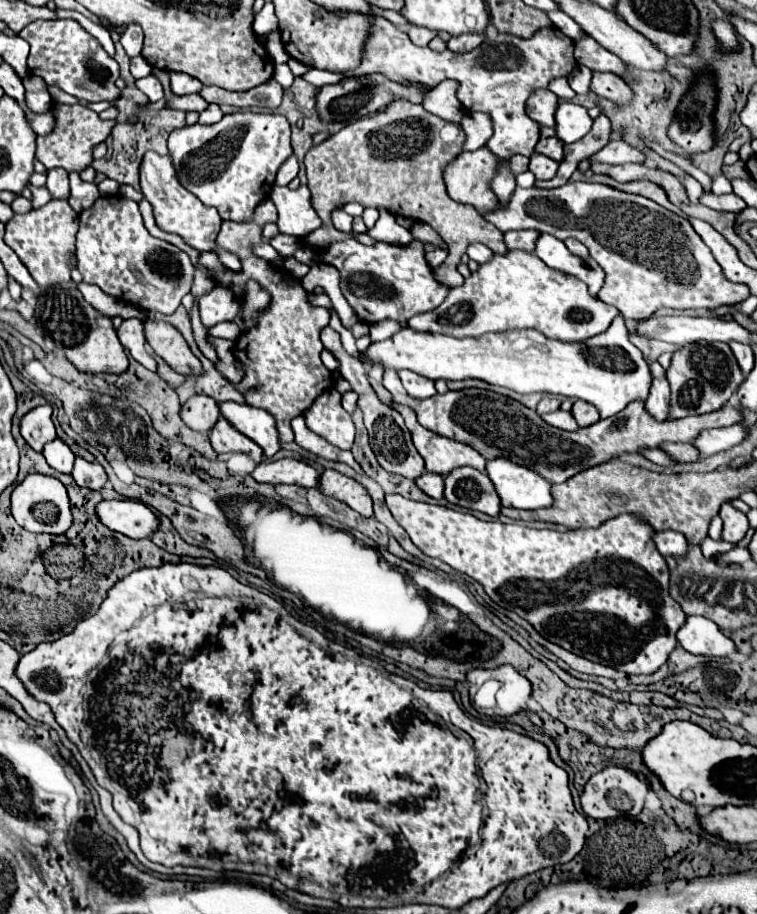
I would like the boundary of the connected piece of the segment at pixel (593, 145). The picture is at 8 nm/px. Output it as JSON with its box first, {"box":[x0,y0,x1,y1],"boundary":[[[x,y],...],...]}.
{"box":[536,115,610,189],"boundary":[[[600,115],[594,119],[594,125],[586,137],[582,137],[576,143],[564,145],[564,159],[560,163],[558,175],[554,179],[550,179],[548,183],[538,181],[536,187],[546,187],[546,189],[562,187],[570,179],[570,175],[578,169],[578,163],[582,159],[588,159],[596,151],[600,151],[608,143],[608,139],[610,139],[610,119],[606,115]]]}

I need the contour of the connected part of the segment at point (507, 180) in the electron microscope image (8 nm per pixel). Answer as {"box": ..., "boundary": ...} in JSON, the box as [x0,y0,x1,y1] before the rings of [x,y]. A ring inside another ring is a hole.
{"box":[492,167,516,205],"boundary":[[[500,167],[498,175],[496,175],[496,177],[494,177],[494,181],[492,181],[492,189],[494,189],[496,197],[500,199],[500,203],[502,203],[502,205],[506,205],[506,203],[508,203],[508,199],[510,199],[510,195],[512,195],[512,193],[514,193],[514,189],[516,189],[514,175],[510,173],[510,169],[508,169],[508,167]]]}

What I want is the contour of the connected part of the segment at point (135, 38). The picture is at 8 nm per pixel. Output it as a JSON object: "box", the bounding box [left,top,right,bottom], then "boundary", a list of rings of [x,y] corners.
{"box":[120,25,144,57],"boundary":[[[128,25],[126,31],[124,31],[122,37],[120,37],[120,43],[124,45],[124,49],[126,49],[126,53],[128,53],[130,57],[140,55],[140,51],[142,51],[142,41],[144,41],[144,35],[142,35],[142,29],[140,29],[138,25]]]}

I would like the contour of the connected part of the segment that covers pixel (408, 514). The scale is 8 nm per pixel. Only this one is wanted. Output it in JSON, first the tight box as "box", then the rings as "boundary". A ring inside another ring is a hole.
{"box":[386,495,686,675],"boundary":[[[386,495],[386,505],[394,519],[406,529],[412,543],[428,557],[436,557],[452,569],[470,575],[482,583],[484,591],[498,605],[516,611],[520,617],[528,619],[546,639],[552,643],[602,665],[614,667],[628,675],[650,675],[658,671],[670,651],[678,645],[676,633],[682,623],[686,623],[686,613],[670,597],[670,569],[666,559],[654,547],[654,529],[648,527],[638,515],[618,515],[608,519],[596,529],[576,529],[576,531],[552,531],[552,529],[530,529],[516,523],[482,521],[468,513],[452,511],[444,505],[430,505],[420,501],[410,501],[402,495]],[[580,565],[606,565],[594,567],[596,577],[578,577]]]}

